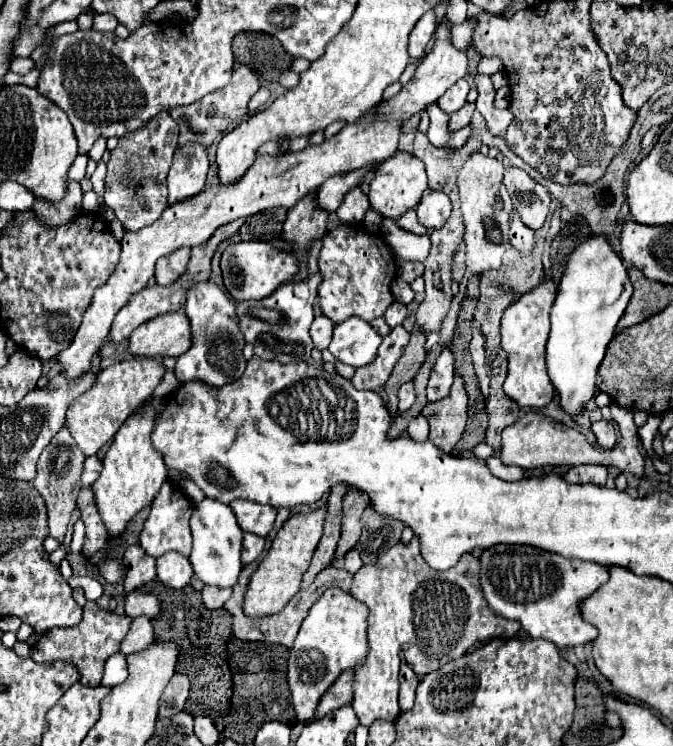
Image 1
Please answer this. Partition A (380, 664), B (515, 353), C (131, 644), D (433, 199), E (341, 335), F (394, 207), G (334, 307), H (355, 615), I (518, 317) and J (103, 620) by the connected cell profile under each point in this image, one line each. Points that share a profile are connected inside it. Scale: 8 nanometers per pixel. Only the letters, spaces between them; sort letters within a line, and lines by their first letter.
A
B I
C
D
E
F
G
H
J

